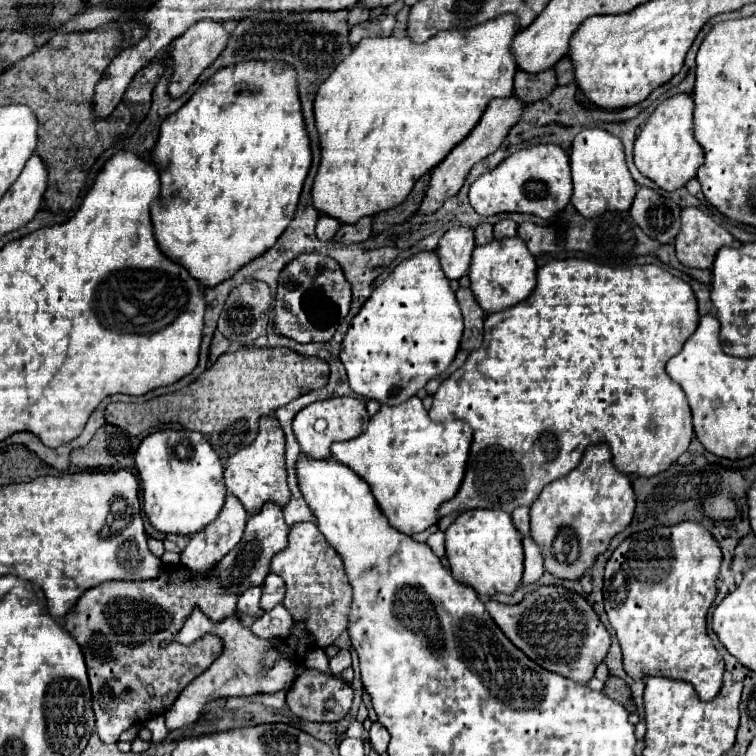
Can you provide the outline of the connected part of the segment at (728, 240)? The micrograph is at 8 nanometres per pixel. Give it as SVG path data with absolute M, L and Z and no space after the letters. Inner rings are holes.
M684 208L682 210L682 230L676 236L676 256L688 268L712 268L714 256L722 246L732 246L734 238L726 232L720 224L716 224L708 214L698 208Z

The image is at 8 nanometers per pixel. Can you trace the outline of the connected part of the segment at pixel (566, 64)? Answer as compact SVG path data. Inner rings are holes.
M562 58L558 60L558 64L554 66L556 70L556 80L558 80L558 86L566 86L574 80L574 72L572 72L572 62L568 58Z

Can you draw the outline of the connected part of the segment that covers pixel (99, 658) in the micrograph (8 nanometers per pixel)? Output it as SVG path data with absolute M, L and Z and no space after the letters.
M162 566L158 580L118 580L84 592L64 618L64 628L76 638L86 658L96 732L102 742L114 744L126 728L146 724L164 714L180 692L208 670L222 652L222 640L208 634L190 646L182 646L176 642L176 634L194 606L212 622L220 622L236 614L236 600L238 596L226 594L218 578L212 578L210 572L192 576L184 566Z

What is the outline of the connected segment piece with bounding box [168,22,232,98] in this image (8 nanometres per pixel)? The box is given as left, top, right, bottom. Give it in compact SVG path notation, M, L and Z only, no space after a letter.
M198 22L194 26L190 26L180 38L176 38L170 44L170 58L174 62L174 70L172 70L172 78L168 84L168 94L170 98L178 98L182 96L194 82L196 78L216 60L216 56L220 56L220 52L224 50L224 44L228 42L228 28L232 24L220 24L220 22Z

